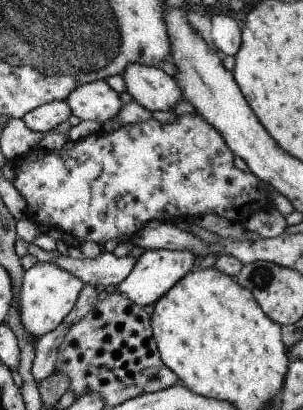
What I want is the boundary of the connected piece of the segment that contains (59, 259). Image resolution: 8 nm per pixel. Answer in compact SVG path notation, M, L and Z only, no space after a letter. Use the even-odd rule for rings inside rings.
M57 252L48 262L54 262L60 268L68 270L72 276L80 278L86 285L106 288L118 287L133 270L138 258L117 258L112 253L102 253L97 258L73 255L64 257Z

